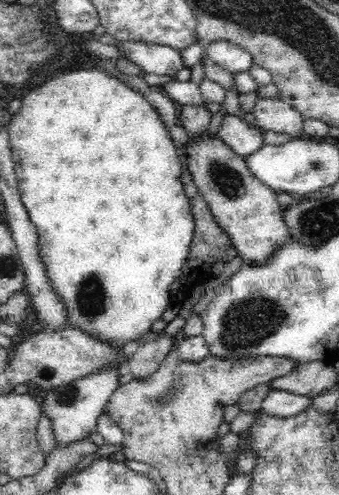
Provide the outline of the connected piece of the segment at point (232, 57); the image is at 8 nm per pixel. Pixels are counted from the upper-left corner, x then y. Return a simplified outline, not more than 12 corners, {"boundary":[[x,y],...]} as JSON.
{"boundary":[[227,41],[208,43],[213,63],[233,74],[251,70],[253,57]]}

